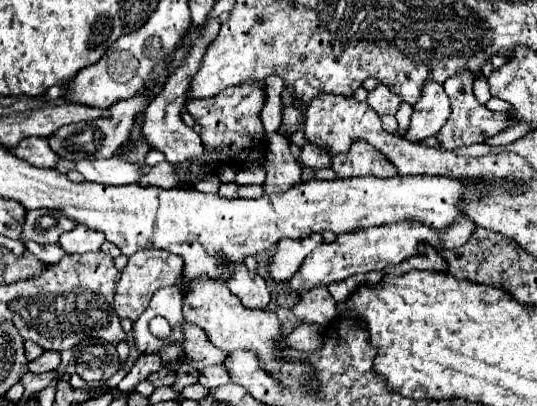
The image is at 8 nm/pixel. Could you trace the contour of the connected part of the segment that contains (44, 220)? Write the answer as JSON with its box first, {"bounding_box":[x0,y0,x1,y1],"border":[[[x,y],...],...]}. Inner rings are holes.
{"bounding_box":[26,210,76,244],"border":[[[48,210],[28,212],[26,224],[42,224],[42,244],[56,244],[64,232],[76,226],[76,222],[66,220],[58,212],[48,212]]]}

